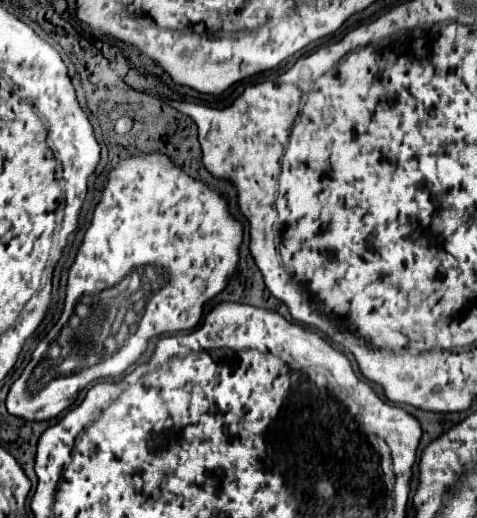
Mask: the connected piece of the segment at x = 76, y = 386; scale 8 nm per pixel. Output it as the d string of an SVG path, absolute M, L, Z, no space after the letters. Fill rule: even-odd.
M139 151L135 155L123 157L117 163L117 167L109 171L103 183L101 201L95 207L91 225L69 269L65 305L61 317L51 327L51 331L39 341L21 377L11 385L7 395L7 411L27 421L55 419L59 413L63 413L75 403L75 395L83 391L89 383L105 377L117 379L125 375L127 369L137 365L137 361L145 355L147 345L153 337L195 329L203 319L205 303L211 301L215 295L219 295L227 287L227 279L237 271L241 245L243 245L243 223L231 215L229 201L219 191L209 187L205 181L187 175L163 151L151 151L151 153ZM133 275L139 277L139 287L135 291L133 287L131 289L127 287L129 277ZM109 303L119 303L119 307L121 303L127 303L123 309L131 311L129 313L131 321L127 319L125 325L131 323L131 327L123 327L125 331L121 327L115 331L109 329L109 333L107 329L103 329L107 325L109 317L107 313L113 311L107 307ZM37 365L57 365L59 373L51 371L49 377L45 375L37 377L35 373Z

